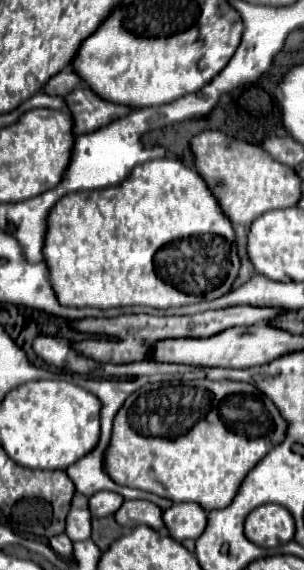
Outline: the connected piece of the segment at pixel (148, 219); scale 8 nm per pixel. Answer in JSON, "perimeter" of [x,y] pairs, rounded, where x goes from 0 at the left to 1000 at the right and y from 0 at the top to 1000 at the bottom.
{"perimeter":[[[579,277],[474,284],[401,323],[368,330],[204,344],[158,375],[138,446],[191,530],[250,540],[559,540],[704,526],[757,512],[789,470],[757,386],[724,368],[658,305]]]}

